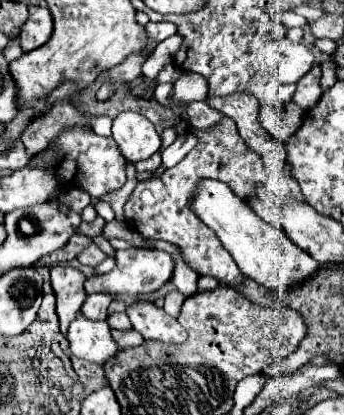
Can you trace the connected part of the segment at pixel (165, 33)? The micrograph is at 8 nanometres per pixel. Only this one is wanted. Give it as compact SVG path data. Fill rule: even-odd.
M149 22L149 24L145 26L145 30L147 30L147 34L149 34L149 46L147 46L147 52L151 52L161 40L173 36L177 28L173 26L173 22Z

